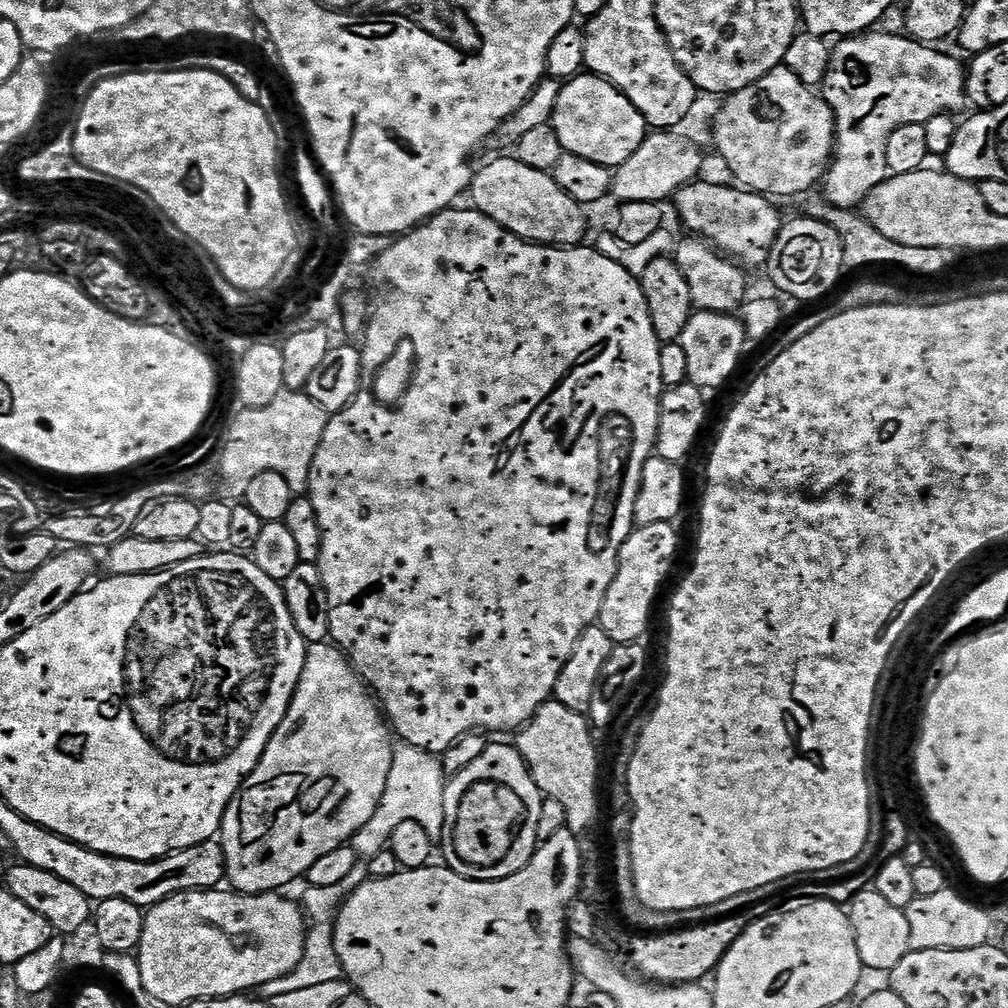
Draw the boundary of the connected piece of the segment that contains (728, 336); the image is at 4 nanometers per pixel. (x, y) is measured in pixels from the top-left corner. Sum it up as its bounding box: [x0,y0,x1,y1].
[678,311,749,390]

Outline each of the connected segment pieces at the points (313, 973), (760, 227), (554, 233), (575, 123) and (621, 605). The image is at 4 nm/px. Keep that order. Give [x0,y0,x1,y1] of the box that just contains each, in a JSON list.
[[256,858,371,1001],[674,182,782,269],[470,158,588,248],[552,74,650,169],[598,522,680,642]]

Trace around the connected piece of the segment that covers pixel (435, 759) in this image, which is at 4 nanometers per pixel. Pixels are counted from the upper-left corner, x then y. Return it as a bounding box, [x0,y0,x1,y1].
[366,743,446,852]

